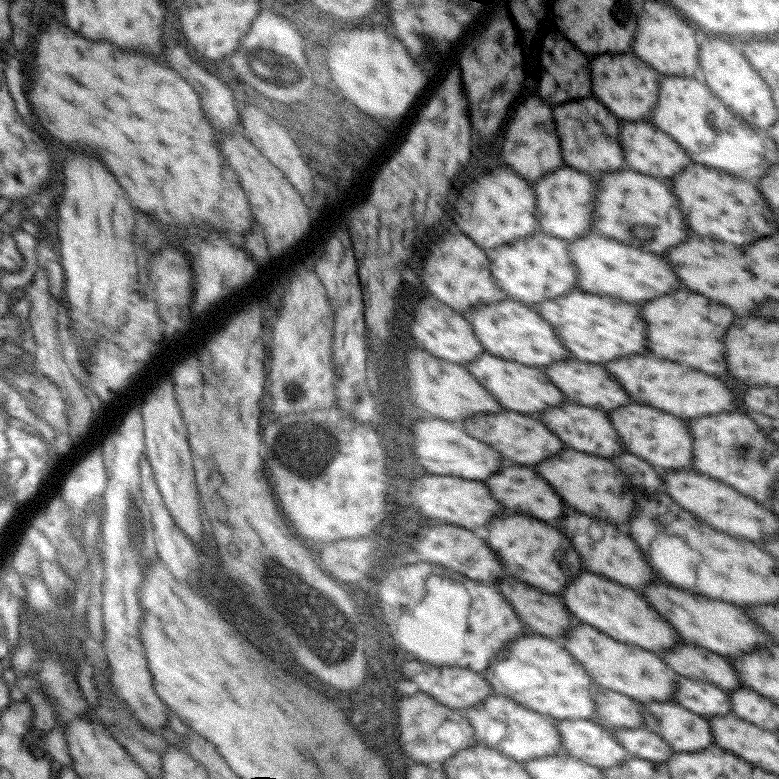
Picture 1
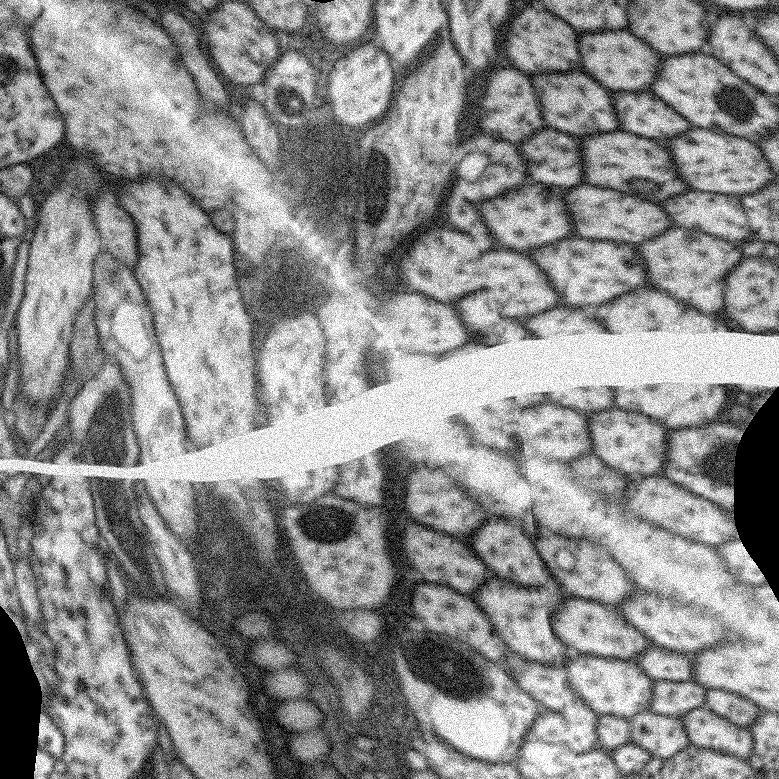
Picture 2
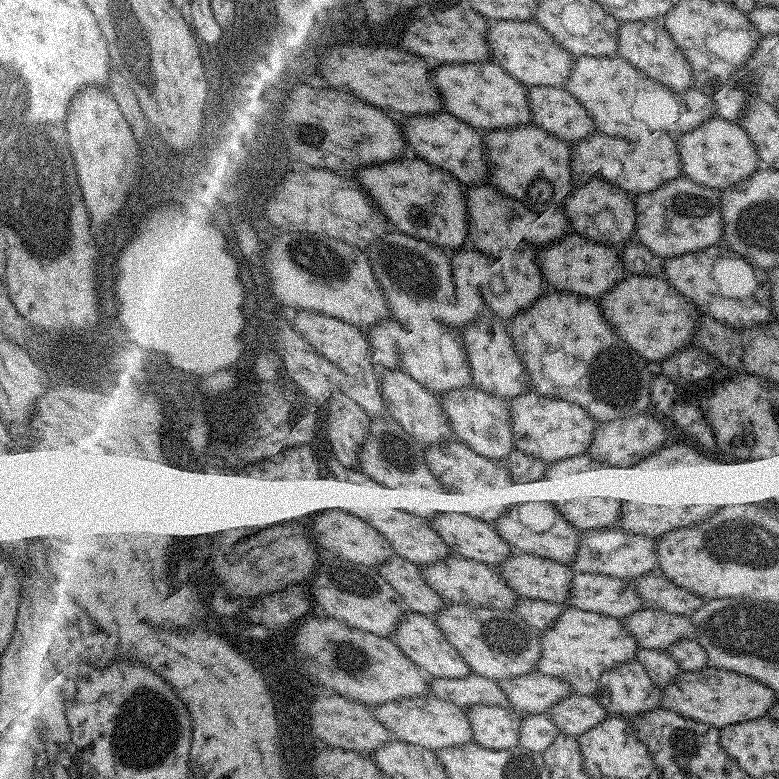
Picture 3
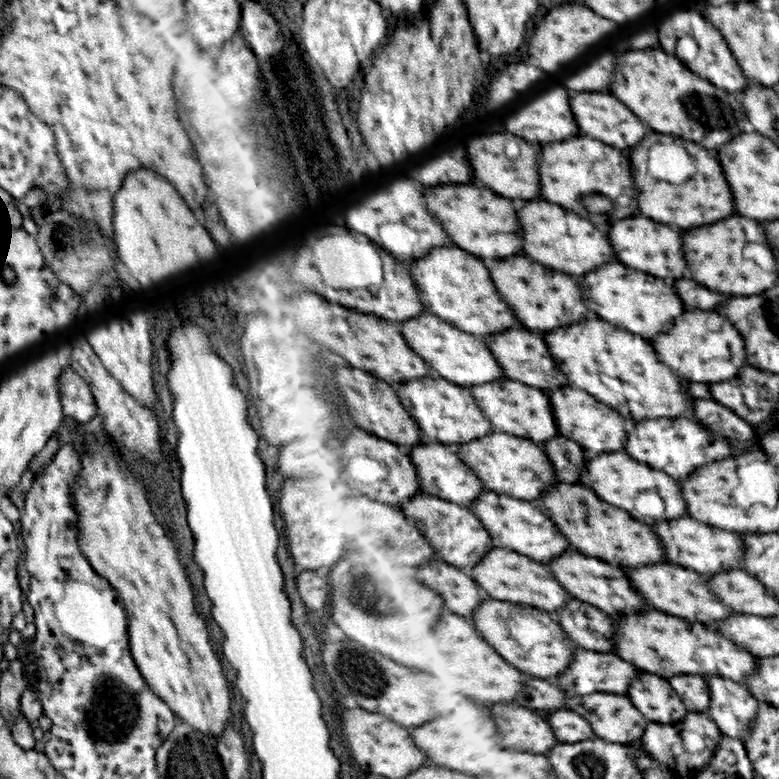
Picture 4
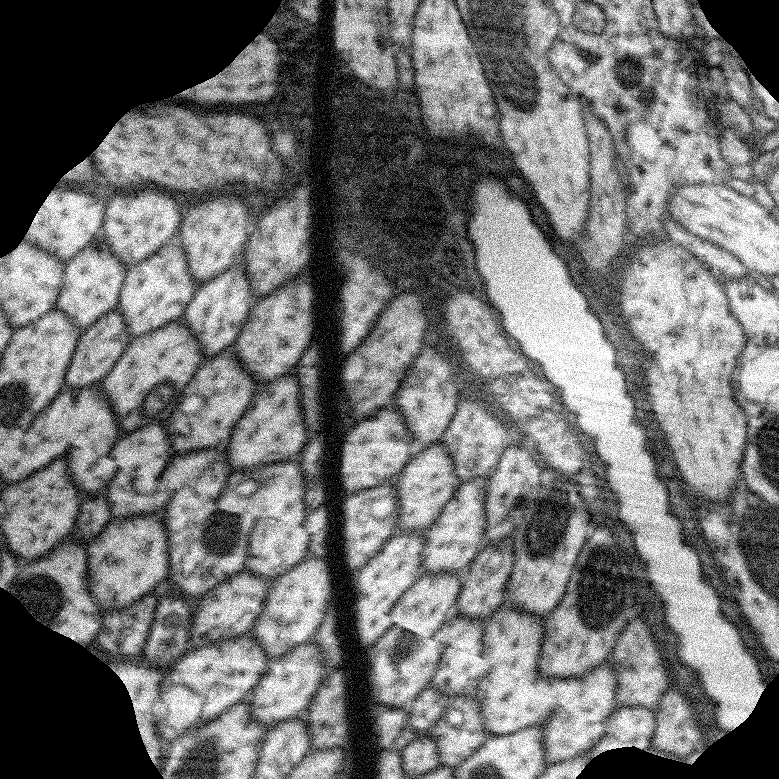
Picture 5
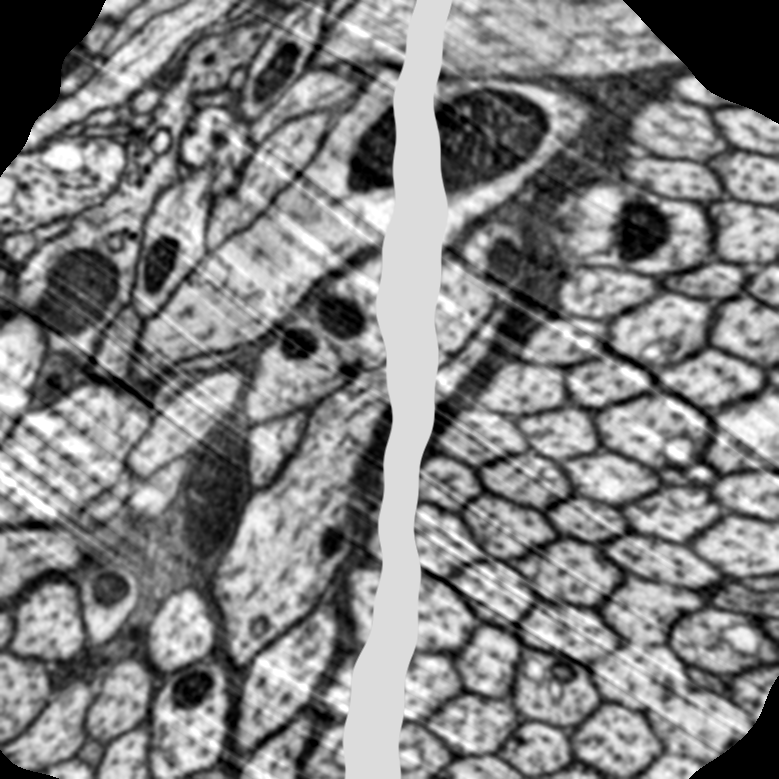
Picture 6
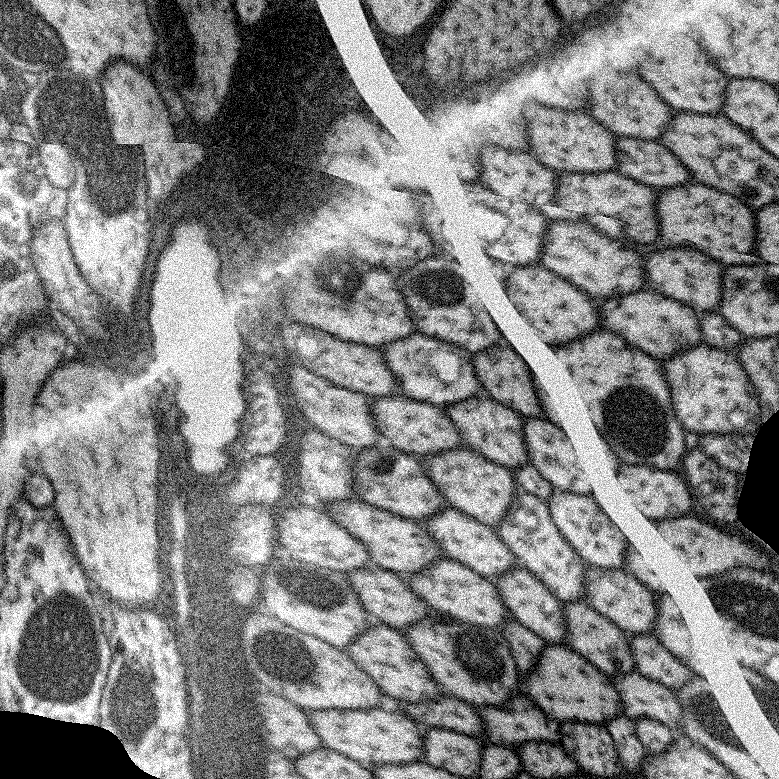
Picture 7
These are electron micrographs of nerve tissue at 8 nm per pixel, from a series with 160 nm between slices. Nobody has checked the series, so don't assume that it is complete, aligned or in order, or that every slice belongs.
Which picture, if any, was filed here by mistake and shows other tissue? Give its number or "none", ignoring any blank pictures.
none

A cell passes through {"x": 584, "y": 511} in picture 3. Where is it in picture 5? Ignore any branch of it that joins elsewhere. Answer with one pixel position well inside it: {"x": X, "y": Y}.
{"x": 296, "y": 610}

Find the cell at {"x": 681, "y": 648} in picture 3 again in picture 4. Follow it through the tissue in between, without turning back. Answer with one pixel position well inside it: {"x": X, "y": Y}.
{"x": 731, "y": 710}

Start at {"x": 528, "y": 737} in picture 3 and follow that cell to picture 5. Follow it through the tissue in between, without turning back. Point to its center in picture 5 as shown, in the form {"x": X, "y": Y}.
{"x": 423, "y": 756}

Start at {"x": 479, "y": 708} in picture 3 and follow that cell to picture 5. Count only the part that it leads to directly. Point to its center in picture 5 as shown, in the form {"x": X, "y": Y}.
{"x": 456, "y": 744}

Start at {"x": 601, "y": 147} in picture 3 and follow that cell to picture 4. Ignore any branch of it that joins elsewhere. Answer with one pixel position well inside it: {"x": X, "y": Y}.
{"x": 705, "y": 197}

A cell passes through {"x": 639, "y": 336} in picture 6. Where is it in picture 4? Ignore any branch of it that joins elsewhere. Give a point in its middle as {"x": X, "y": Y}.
{"x": 458, "y": 539}

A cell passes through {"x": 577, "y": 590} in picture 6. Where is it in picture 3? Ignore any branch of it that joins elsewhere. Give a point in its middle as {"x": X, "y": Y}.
{"x": 471, "y": 275}

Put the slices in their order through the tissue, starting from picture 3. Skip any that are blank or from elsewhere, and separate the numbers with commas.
3, 7, 5, 4, 2, 1, 6

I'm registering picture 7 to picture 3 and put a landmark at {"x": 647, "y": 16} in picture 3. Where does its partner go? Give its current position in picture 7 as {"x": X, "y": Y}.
{"x": 747, "y": 77}

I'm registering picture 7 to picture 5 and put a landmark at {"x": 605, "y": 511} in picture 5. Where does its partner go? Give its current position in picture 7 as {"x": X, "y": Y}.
{"x": 256, "y": 607}

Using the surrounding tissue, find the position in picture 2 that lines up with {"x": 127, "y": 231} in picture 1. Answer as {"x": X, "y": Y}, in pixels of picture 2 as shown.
{"x": 107, "y": 189}

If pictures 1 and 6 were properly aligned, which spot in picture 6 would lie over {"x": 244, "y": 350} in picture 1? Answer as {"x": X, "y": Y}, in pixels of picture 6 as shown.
{"x": 244, "y": 321}

